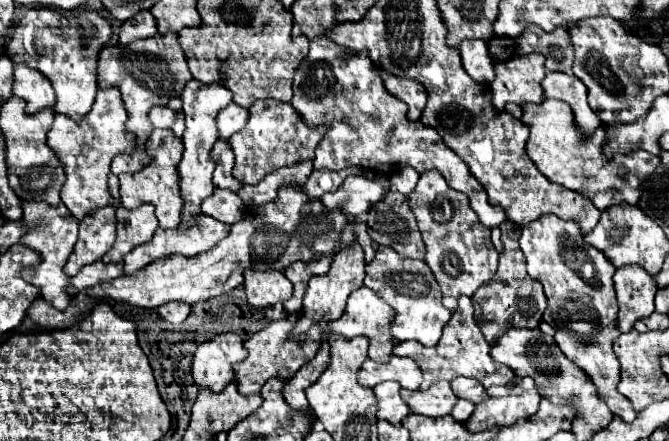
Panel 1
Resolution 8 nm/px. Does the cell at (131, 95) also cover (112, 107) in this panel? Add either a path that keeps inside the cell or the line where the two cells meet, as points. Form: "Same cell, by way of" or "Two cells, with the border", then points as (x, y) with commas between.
Two cells, with the border (99, 89), (117, 88), (120, 91), (123, 105), (128, 113), (125, 129), (127, 133), (134, 136), (135, 140)

